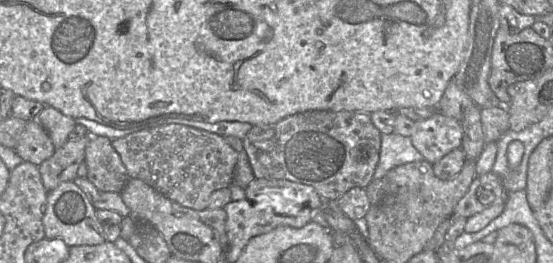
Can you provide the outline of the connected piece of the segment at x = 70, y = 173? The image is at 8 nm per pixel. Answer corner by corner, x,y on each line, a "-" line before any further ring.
91,137
67,140
51,157
38,165
42,183
48,192
62,182
73,181
77,177
77,170
85,159
85,148

